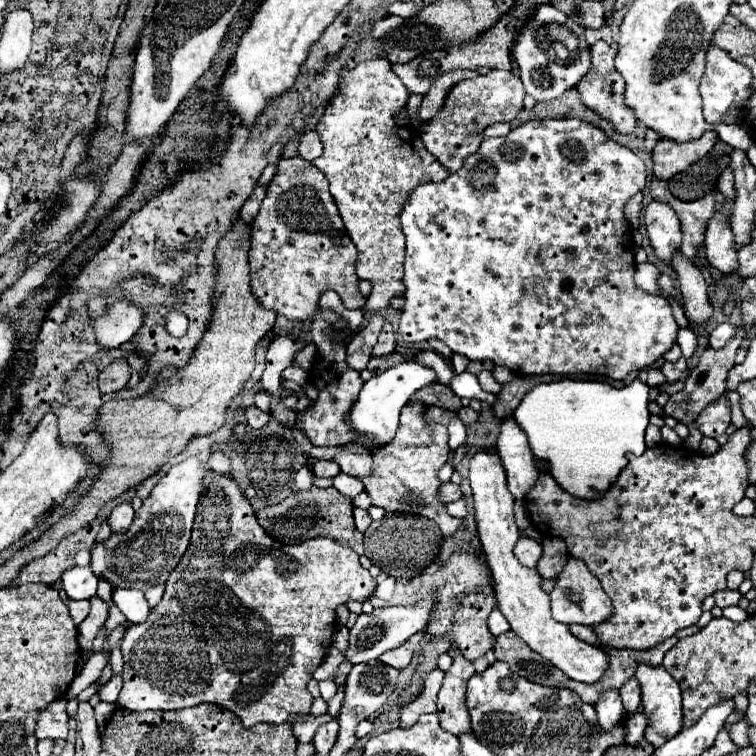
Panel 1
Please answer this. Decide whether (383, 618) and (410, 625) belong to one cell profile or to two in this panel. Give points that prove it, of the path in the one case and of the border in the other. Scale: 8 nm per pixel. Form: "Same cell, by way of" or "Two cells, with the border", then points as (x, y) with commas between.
Same cell, by way of (397, 625)

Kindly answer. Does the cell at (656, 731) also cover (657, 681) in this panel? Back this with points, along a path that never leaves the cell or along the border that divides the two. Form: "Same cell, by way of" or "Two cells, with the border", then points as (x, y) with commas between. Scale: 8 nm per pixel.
Same cell, by way of (662, 726)

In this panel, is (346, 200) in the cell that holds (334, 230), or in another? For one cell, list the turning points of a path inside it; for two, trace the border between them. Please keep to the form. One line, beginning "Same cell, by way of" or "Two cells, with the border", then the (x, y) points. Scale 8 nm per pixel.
Two cells, with the border (327, 181), (330, 193), (344, 222), (346, 233), (350, 236), (351, 242), (356, 248)

